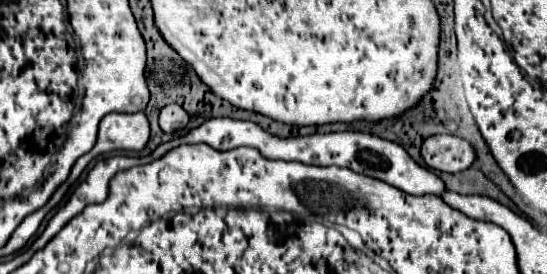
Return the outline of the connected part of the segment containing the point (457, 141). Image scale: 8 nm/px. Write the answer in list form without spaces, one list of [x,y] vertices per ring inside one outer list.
[[[433,135],[425,139],[421,147],[421,157],[427,167],[445,173],[459,173],[469,169],[475,161],[473,147],[455,135]]]

